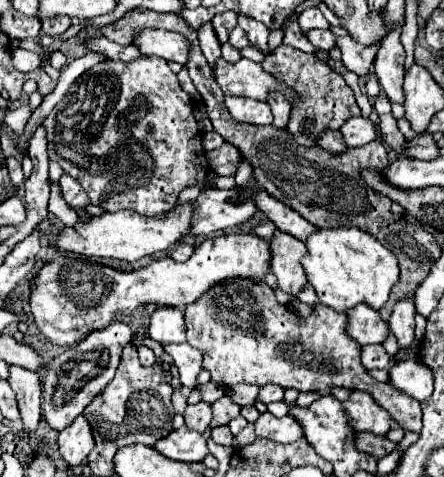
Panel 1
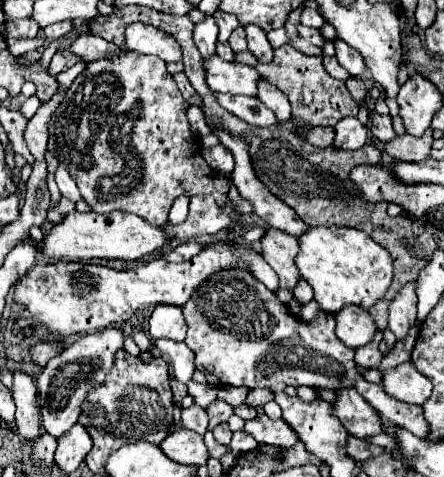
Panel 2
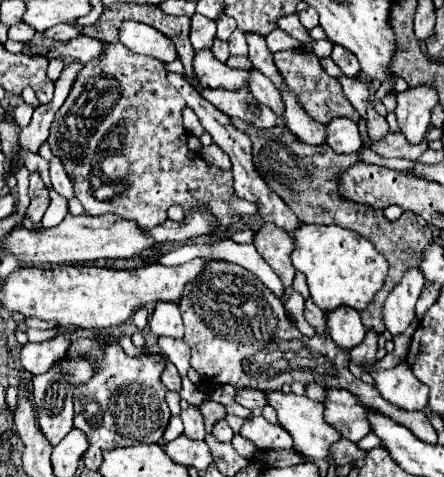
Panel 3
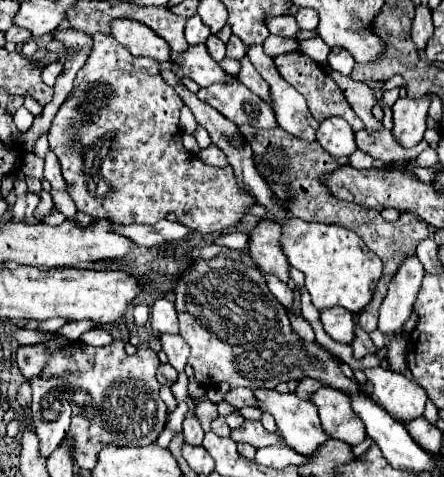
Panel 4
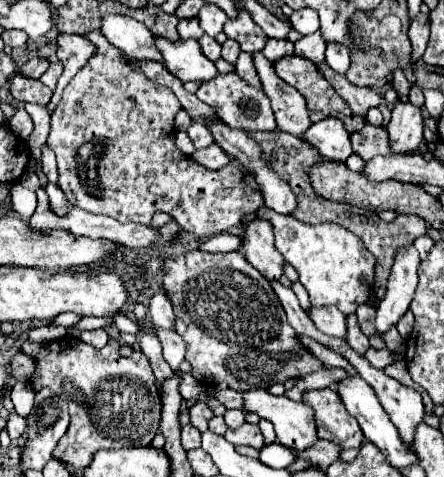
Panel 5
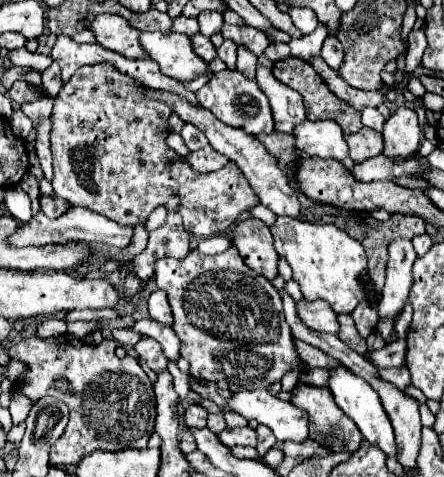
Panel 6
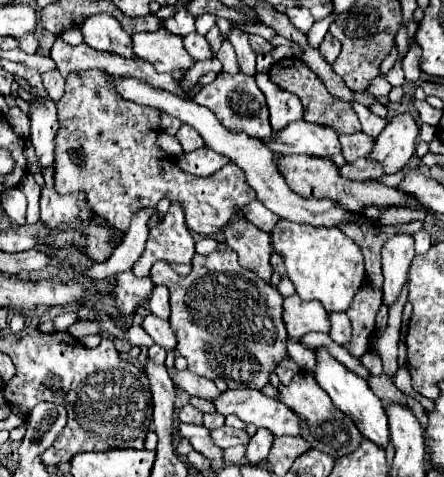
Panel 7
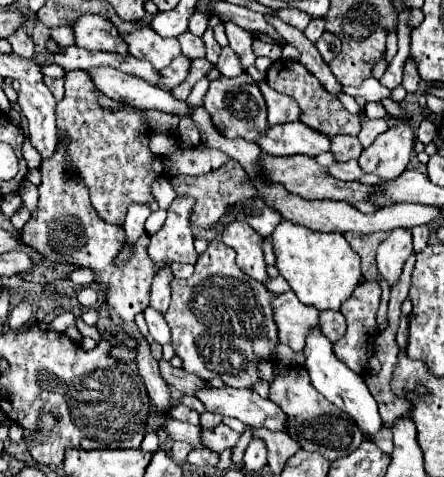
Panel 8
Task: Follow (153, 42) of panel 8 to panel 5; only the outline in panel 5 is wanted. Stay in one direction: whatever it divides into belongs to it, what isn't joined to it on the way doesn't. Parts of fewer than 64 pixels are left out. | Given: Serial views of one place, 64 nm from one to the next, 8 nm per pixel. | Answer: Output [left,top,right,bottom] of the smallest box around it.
[154,36,218,82]

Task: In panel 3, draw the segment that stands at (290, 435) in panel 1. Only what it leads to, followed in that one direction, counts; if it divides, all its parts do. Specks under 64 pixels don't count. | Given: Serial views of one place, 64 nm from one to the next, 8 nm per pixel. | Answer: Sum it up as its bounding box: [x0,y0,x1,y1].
[238,416,292,450]

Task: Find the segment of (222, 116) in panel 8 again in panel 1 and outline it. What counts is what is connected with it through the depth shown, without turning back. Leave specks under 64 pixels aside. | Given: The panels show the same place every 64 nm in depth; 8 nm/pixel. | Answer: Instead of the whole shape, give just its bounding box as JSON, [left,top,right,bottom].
[224,96,272,126]

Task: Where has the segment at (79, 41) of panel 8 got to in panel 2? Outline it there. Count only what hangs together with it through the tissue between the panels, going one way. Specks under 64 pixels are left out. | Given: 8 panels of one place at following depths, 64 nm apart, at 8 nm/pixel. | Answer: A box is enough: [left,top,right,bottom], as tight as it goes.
[124,22,182,62]

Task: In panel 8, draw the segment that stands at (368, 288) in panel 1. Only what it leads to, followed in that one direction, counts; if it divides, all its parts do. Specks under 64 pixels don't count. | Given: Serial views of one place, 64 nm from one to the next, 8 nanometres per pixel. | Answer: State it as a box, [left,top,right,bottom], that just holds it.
[272,220,360,310]

